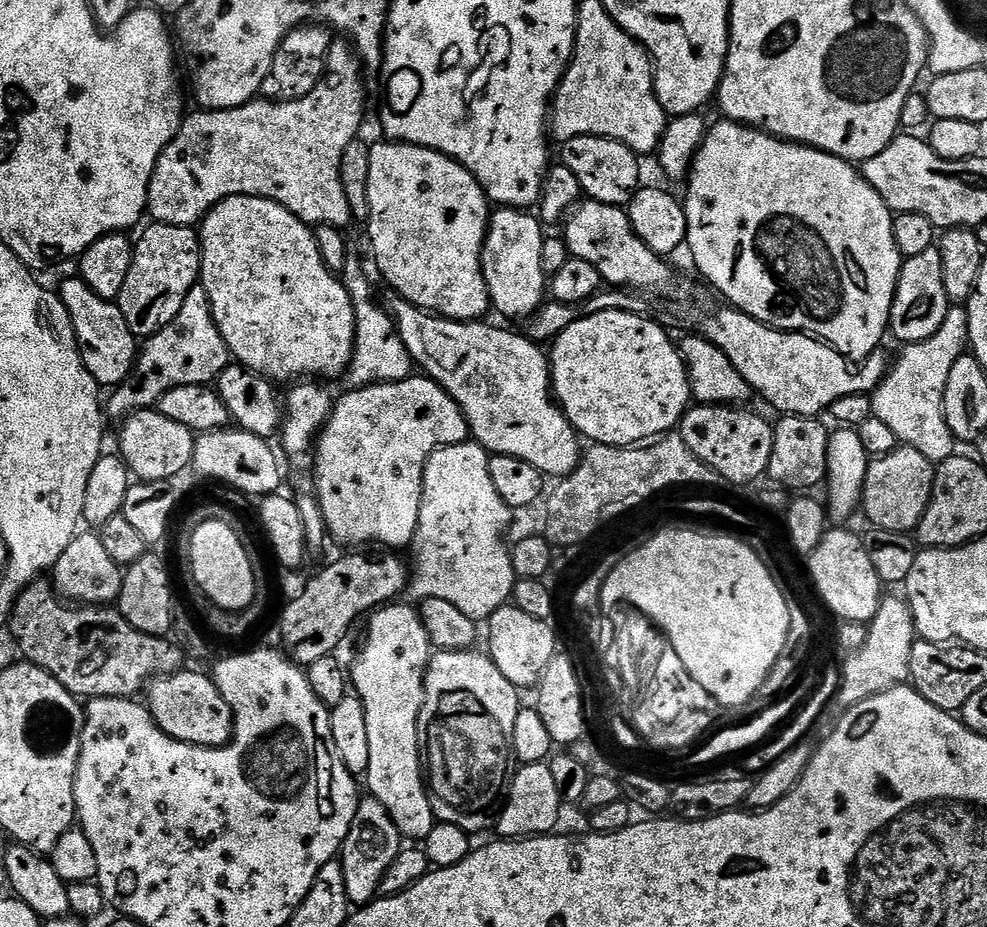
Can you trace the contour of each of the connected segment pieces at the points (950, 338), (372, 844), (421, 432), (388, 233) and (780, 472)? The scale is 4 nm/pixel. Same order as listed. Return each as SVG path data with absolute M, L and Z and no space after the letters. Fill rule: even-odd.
M949 307L942 326L938 326L930 338L899 349L900 357L891 361L887 376L871 393L873 416L894 430L897 441L903 447L918 450L918 454L923 454L933 465L941 464L957 451L958 441L946 422L944 395L950 369L958 358L966 355L969 348L967 307Z
M371 798L361 799L356 808L354 822L350 826L350 834L346 834L344 847L340 849L339 862L342 874L346 874L346 894L349 905L363 906L377 899L380 883L390 868L390 862L398 858L402 847L402 837L398 826L386 814L386 806Z
M412 374L404 380L370 384L363 388L353 388L346 392L341 400L339 397L333 403L332 413L328 415L328 421L324 423L324 429L316 438L314 463L310 468L310 472L316 475L314 495L320 503L322 518L328 527L329 537L333 541L336 539L341 540L344 544L352 544L348 546L364 546L360 544L368 544L373 540L376 544L385 544L383 547L388 550L404 550L400 549L404 547L407 549L413 543L416 527L418 526L419 507L422 504L423 496L423 474L426 470L427 460L431 458L432 452L437 448L450 447L452 444L460 444L467 441L470 436L468 423L458 406L458 402L454 402L454 398L450 398L450 394L446 394L446 390L442 390L442 386L438 386L433 380L429 380L423 374Z
M399 142L373 143L370 147L370 182L368 183L368 236L372 239L372 256L376 259L376 268L380 276L396 291L395 295L401 300L409 300L414 306L425 308L437 316L444 316L447 320L475 320L479 321L490 312L488 287L482 270L482 254L484 253L484 238L488 235L488 221L490 219L490 201L480 184L467 172L462 165L435 152L433 148L419 148L416 144L402 144Z
M781 415L774 424L774 450L770 454L768 463L767 479L773 485L779 486L785 490L791 490L796 494L804 494L809 490L825 483L828 475L828 437L830 428L823 424L823 419L813 418L811 416L786 416Z

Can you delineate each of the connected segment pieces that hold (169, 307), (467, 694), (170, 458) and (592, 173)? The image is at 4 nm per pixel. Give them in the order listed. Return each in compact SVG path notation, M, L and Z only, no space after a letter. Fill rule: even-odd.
M152 222L149 223L149 225L149 228L146 229L140 237L135 237L132 250L132 261L130 262L130 274L126 274L126 282L122 285L122 294L118 301L120 309L122 310L122 318L126 318L126 326L130 326L130 330L138 338L153 336L155 332L162 330L170 322L174 322L178 310L182 310L182 302L186 302L186 294L190 294L190 290L198 283L200 278L200 237L197 229L183 224L158 224Z
M437 651L433 655L424 676L424 704L418 718L422 771L426 777L428 797L432 799L432 813L439 823L453 824L469 834L477 834L483 828L491 829L494 817L506 799L510 773L514 768L514 722L522 707L518 689L506 682L502 670L494 666L487 654L476 651Z
M158 410L134 412L123 421L120 428L120 448L118 454L124 465L137 481L158 482L159 480L175 481L179 472L188 472L196 436L182 422L170 422Z
M579 136L563 141L564 148L558 156L559 163L564 164L578 178L581 193L589 200L597 200L603 204L627 206L634 194L641 187L641 157L617 140L601 136Z

